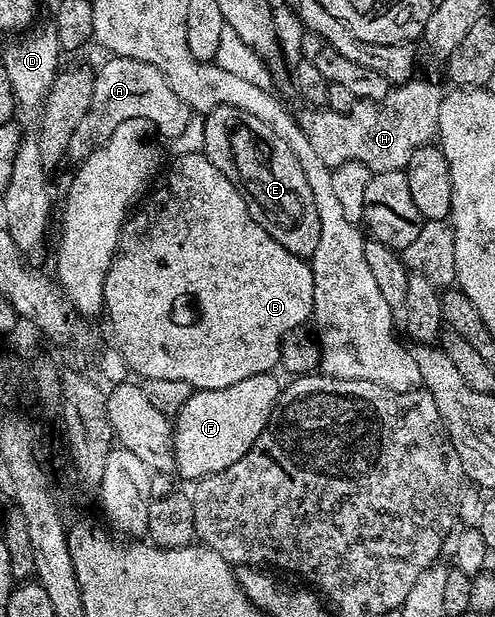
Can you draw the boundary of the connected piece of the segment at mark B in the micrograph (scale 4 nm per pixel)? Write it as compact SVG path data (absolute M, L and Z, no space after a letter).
M202 152L187 153L170 158L160 176L159 182L148 192L147 198L140 204L137 210L130 214L121 229L121 236L117 242L117 252L111 261L111 269L107 269L107 277L103 285L103 297L105 298L104 314L109 315L109 327L113 330L115 350L123 357L123 361L129 367L134 376L142 380L163 377L170 381L187 381L199 391L207 389L227 389L227 385L235 385L238 381L247 381L247 377L270 374L280 364L281 343L285 336L293 331L304 328L313 317L313 298L315 297L315 285L313 284L312 266L302 256L291 253L279 245L251 217L247 209L247 201L239 193L239 189Z

